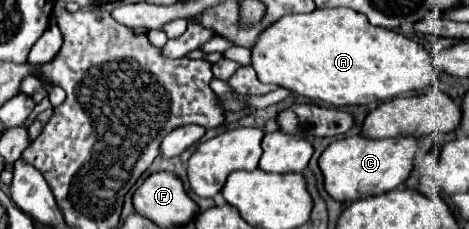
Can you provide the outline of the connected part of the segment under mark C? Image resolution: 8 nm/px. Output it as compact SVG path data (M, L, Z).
M356 134L356 136L336 140L322 152L318 160L318 166L324 176L324 188L334 200L344 202L344 204L362 200L366 196L390 192L408 178L412 170L412 160L418 148L420 144L412 136L370 140L370 138Z

